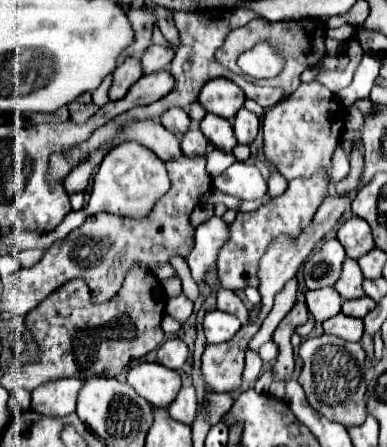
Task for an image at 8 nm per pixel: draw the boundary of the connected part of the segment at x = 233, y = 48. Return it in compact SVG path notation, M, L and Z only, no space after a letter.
M255 19L251 23L247 23L245 27L239 27L239 29L233 29L225 43L217 49L215 53L215 59L219 65L227 67L229 71L241 75L241 69L237 67L237 57L251 49L253 45L257 45L259 41L267 41L271 43L273 47L277 47L285 59L285 65L283 65L283 71L271 79L259 79L259 81L253 81L253 83L259 83L259 85L271 85L271 87L283 87L285 95L293 93L295 87L299 85L299 75L303 73L303 69L307 67L315 67L319 65L319 61L325 57L325 31L323 31L323 23L319 19L299 19L299 21L281 21L281 23L267 23L267 21L261 21L261 19Z

